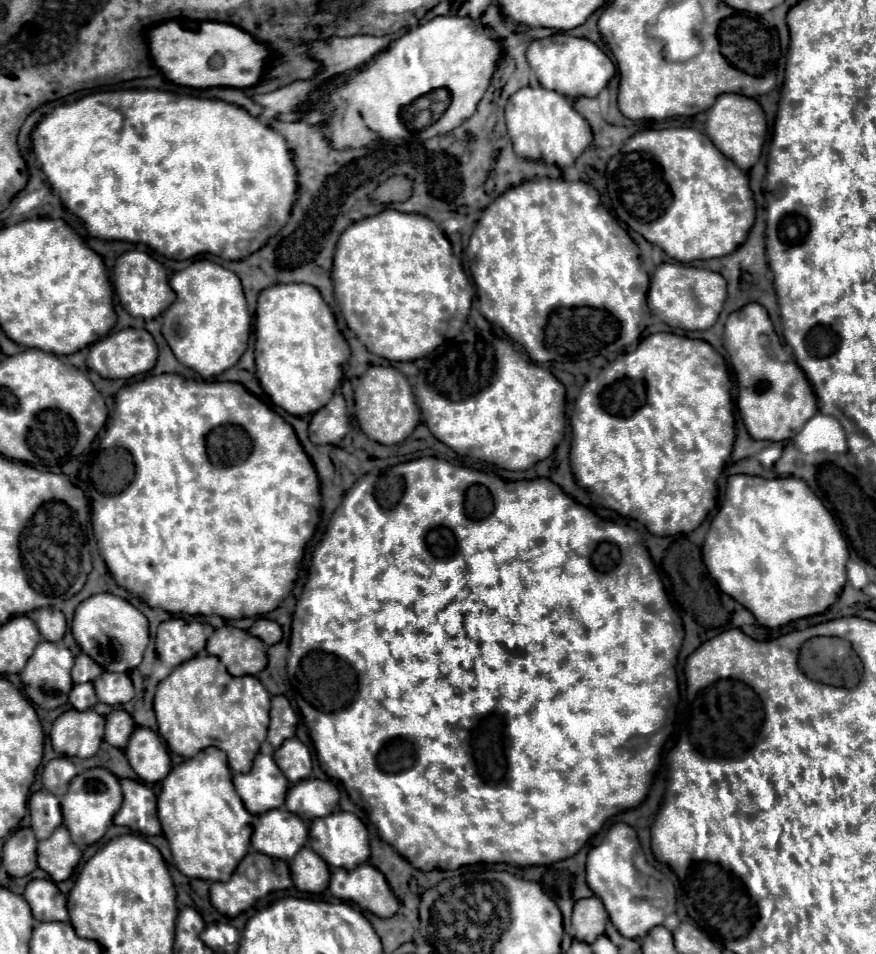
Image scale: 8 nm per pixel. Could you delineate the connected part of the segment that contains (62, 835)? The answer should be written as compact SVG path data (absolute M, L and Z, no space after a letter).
M66 826L56 828L56 832L38 842L38 866L52 876L54 882L70 878L76 864L80 862L80 848L72 844Z

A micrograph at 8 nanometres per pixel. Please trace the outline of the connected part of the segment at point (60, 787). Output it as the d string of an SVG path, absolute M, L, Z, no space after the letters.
M54 758L44 766L42 772L42 782L44 786L54 794L54 796L62 796L70 784L70 780L76 776L76 766L70 762L70 758Z

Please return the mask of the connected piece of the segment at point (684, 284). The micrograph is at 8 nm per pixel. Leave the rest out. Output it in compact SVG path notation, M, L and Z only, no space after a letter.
M664 262L656 268L650 280L648 292L648 308L656 314L664 324L682 330L706 330L710 328L726 300L726 280L712 270L682 266L674 262Z

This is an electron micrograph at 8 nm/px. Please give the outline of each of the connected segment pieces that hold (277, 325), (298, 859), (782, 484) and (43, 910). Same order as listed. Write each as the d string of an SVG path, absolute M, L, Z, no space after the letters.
M274 284L270 288L264 288L258 296L258 306L256 306L256 376L264 388L264 392L272 398L272 402L280 408L284 408L288 414L294 414L294 416L308 416L308 414L314 414L316 410L320 410L334 394L336 386L340 384L342 380L342 366L344 362L350 358L350 346L348 346L348 354L346 354L346 340L344 336L340 334L338 326L336 326L336 320L334 320L334 314L330 312L328 304L322 300L320 292L310 286L310 284Z
M304 846L290 862L290 874L294 880L294 886L300 892L324 892L328 888L328 880L330 880L330 870L328 864L324 864L324 860L320 860L320 856L316 856L316 852L312 852L312 848Z
M730 476L724 502L710 522L702 546L702 560L716 580L718 588L748 608L764 628L780 628L792 620L826 612L840 596L846 584L846 560L849 546L836 526L832 514L816 494L798 478L764 480L760 476Z
M32 880L24 890L24 898L32 908L32 914L40 922L68 920L66 894L62 894L52 880Z

